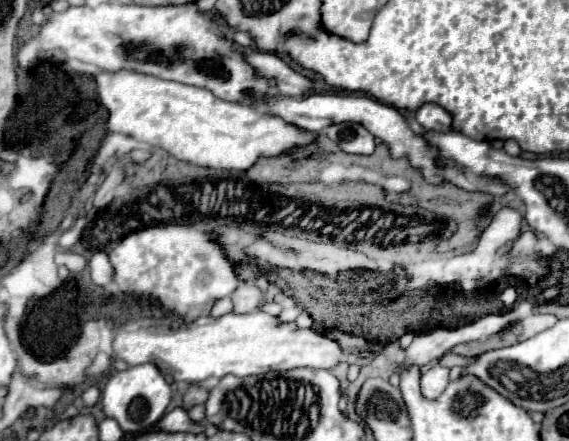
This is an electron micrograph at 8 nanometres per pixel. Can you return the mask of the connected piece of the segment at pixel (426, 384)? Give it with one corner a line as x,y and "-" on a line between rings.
431,367
423,377
421,377
421,395
425,399
437,399
449,383
449,369
445,367

